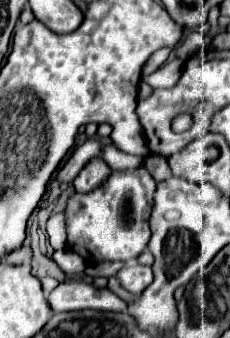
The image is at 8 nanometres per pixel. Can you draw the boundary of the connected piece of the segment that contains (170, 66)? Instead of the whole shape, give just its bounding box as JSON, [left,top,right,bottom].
[146,58,184,90]

